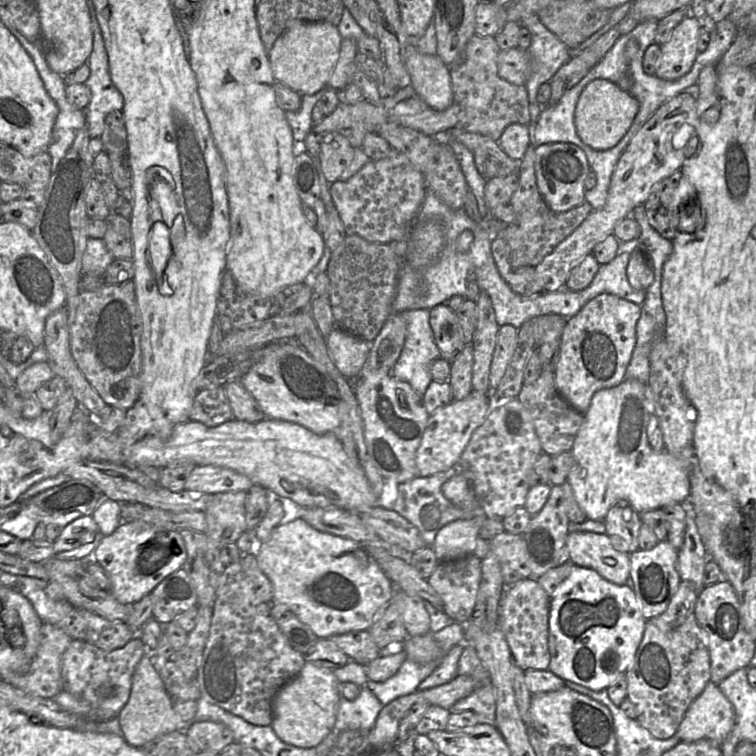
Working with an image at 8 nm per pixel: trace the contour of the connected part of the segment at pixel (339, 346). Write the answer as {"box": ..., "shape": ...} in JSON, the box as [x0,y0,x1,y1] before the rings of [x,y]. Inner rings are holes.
{"box":[326,328,372,379],"shape":[[[337,328],[328,335],[326,343],[332,362],[342,376],[350,379],[361,373],[372,343]]]}

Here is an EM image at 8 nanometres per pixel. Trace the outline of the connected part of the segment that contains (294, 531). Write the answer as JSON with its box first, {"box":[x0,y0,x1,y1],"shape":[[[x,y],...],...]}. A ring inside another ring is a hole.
{"box":[256,519,397,638],"shape":[[[303,519],[281,523],[274,528],[267,540],[257,544],[256,558],[259,568],[272,584],[271,603],[287,605],[318,638],[368,630],[384,612],[397,590],[361,543],[318,531]]]}

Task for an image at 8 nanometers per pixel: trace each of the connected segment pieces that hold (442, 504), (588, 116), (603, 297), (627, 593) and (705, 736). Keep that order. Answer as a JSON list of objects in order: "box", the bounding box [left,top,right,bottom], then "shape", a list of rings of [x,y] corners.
[{"box":[393,467,480,547],"shape":[[[452,467],[427,477],[416,476],[412,480],[399,483],[397,498],[393,510],[413,524],[420,532],[426,546],[432,547],[437,532],[446,524],[455,520],[465,520],[480,512],[466,512],[454,506],[447,500],[442,491],[442,485],[454,475],[460,473],[458,467]]]},{"box":[575,79,639,151],"shape":[[[606,79],[590,82],[580,95],[575,110],[579,137],[591,148],[604,151],[615,147],[626,135],[639,111],[639,102],[617,84]]]},{"box":[554,293,641,414],"shape":[[[602,293],[589,300],[581,310],[567,320],[560,339],[560,357],[554,370],[555,385],[560,395],[579,413],[585,414],[595,392],[619,385],[636,344],[636,325],[641,306],[612,294]]]},{"box":[548,566,646,690],"shape":[[[573,566],[568,577],[550,594],[548,670],[561,679],[591,690],[606,690],[620,674],[625,674],[632,664],[646,621],[629,581],[624,585],[616,585],[593,569]]]},{"box":[675,681,733,746],"shape":[[[709,681],[687,709],[675,735],[684,742],[708,740],[721,746],[733,725],[732,704],[719,686]]]}]

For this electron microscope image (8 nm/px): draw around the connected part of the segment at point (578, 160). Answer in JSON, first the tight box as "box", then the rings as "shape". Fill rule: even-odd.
{"box":[534,142,590,212],"shape":[[[555,142],[535,147],[534,169],[539,192],[554,212],[565,212],[585,201],[585,179],[590,170],[585,153],[573,143]]]}

